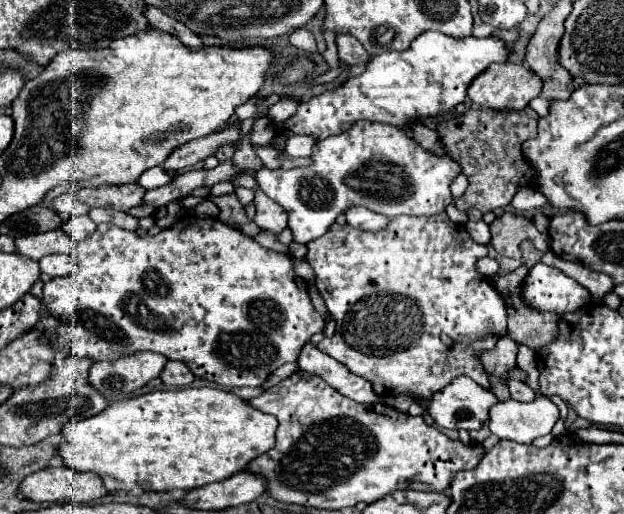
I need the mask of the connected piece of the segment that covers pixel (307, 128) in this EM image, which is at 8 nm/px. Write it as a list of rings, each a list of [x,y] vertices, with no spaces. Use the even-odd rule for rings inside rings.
[[[423,32],[423,36],[415,38],[411,48],[403,52],[383,52],[373,56],[365,66],[365,72],[351,76],[345,86],[299,104],[297,114],[275,128],[285,136],[313,134],[319,140],[345,132],[357,120],[377,120],[405,128],[407,120],[421,120],[439,112],[453,110],[465,100],[467,88],[475,76],[483,74],[489,64],[507,64],[509,56],[511,50],[507,44],[495,36],[453,38],[441,32]]]

